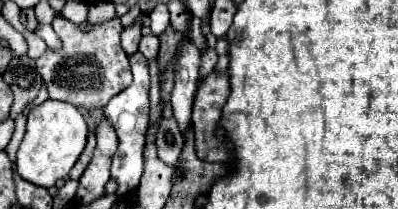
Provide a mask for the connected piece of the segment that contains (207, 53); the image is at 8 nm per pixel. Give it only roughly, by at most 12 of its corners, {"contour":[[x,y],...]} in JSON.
{"contour":[[207,47],[201,53],[199,79],[201,81],[213,71],[217,63],[215,49]]}

